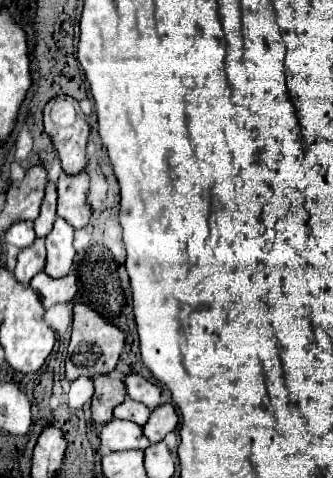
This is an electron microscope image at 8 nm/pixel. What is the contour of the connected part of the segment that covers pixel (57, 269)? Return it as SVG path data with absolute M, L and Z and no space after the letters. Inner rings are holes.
M56 218L50 234L46 236L46 274L50 276L66 276L74 264L74 246L72 246L74 228L66 224L66 220Z

